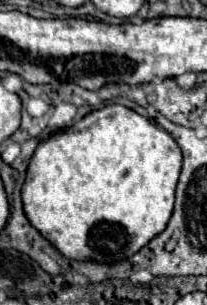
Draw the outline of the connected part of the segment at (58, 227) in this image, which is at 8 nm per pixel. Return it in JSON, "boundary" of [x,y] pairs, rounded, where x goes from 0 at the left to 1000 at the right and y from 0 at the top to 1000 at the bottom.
{"boundary":[[[502,348],[184,472],[106,610],[116,695],[319,846],[589,859],[792,761],[870,551],[879,498],[802,426],[609,348]]]}

